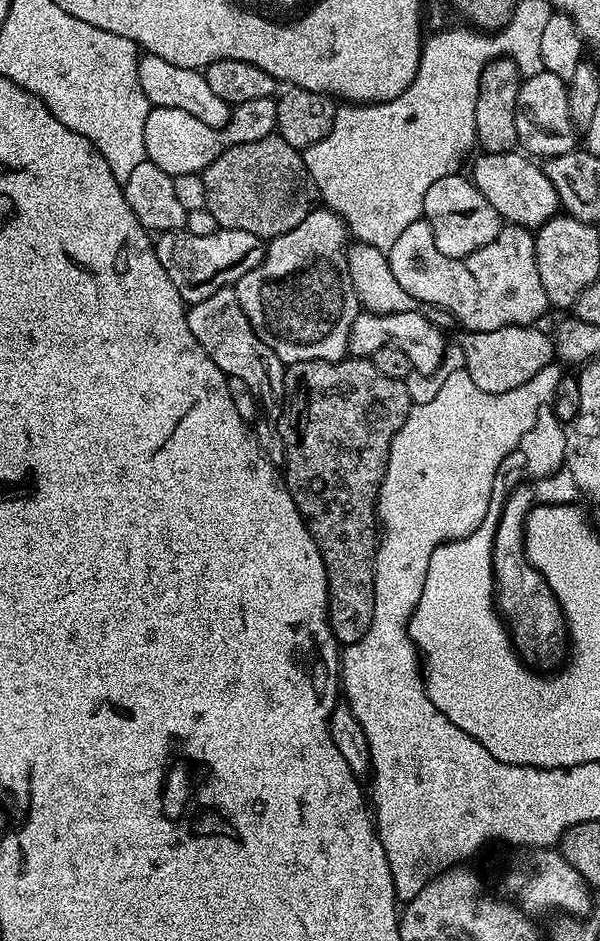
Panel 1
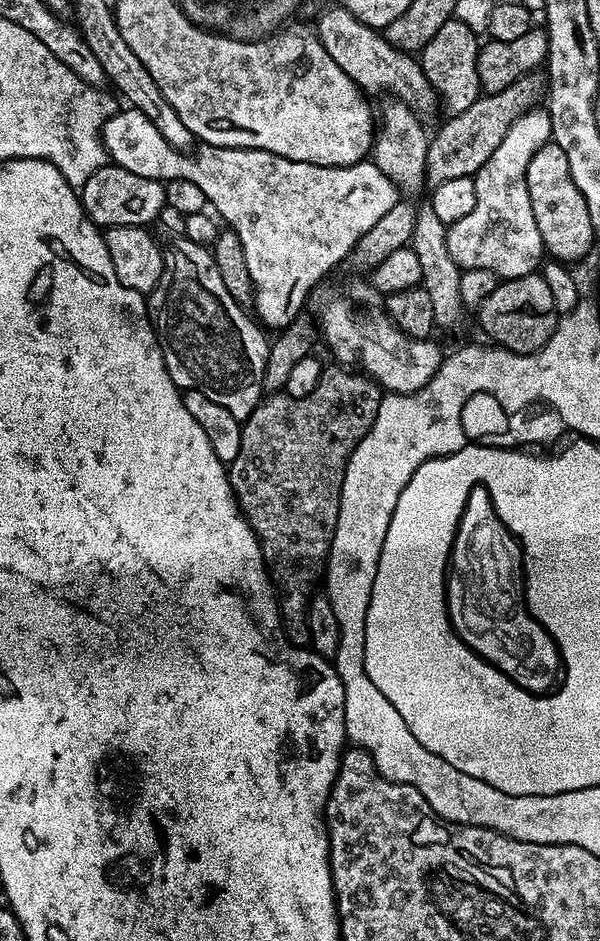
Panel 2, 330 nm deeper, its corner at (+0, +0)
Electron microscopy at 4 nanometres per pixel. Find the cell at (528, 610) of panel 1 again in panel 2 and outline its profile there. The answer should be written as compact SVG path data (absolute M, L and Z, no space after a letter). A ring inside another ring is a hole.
M484 492L466 494L454 530L448 572L442 578L448 588L452 636L464 640L466 650L512 680L512 686L524 694L538 700L560 696L570 676L564 650L538 616L524 612L520 546L500 526Z

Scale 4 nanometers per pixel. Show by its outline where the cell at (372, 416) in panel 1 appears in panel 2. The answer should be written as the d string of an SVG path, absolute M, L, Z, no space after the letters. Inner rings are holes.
M335 366L323 373L316 388L306 398L294 398L287 394L268 394L261 399L259 406L249 414L248 419L243 421L240 433L242 434L242 447L238 450L238 458L228 468L228 480L232 483L232 489L236 495L236 501L240 503L240 509L244 511L244 516L248 520L249 526L256 532L256 537L260 540L260 549L264 555L265 562L268 563L268 575L271 576L273 584L278 589L278 599L280 602L280 615L284 617L284 632L288 636L288 641L301 646L311 645L310 630L308 629L307 606L317 591L316 583L321 583L326 572L328 563L328 551L330 542L334 538L334 527L330 526L330 508L328 512L328 500L339 501L342 494L342 482L346 474L346 466L350 454L362 442L365 434L372 429L374 418L378 414L378 408L382 399L382 389L371 376L365 376L356 370L349 370L344 366Z

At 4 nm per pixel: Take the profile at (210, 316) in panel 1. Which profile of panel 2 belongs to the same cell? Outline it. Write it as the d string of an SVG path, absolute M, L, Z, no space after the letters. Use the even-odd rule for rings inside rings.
M176 238L172 245L167 245L164 252L164 269L162 270L162 278L158 278L158 286L154 286L154 290L147 297L148 314L152 318L152 323L156 325L156 337L160 340L160 349L164 355L166 362L166 370L170 374L170 378L176 383L177 388L181 390L192 390L206 394L206 398L211 398L213 402L218 402L218 406L226 406L226 410L230 410L230 414L234 414L234 418L238 421L245 421L249 414L254 411L260 404L264 391L264 371L268 362L268 350L270 347L269 337L266 335L265 329L251 315L247 316L245 305L240 304L230 296L230 290L226 290L226 285L222 283L222 274L218 274L218 266L216 259L212 257L211 251L207 247L203 248L200 244L195 244L192 240L180 240L184 238Z

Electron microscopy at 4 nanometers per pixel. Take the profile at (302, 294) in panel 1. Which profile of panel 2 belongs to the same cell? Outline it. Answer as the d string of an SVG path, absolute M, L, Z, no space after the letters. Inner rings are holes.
M125 107L118 110L104 124L104 129L100 131L100 138L104 142L104 150L107 159L113 164L117 164L122 170L130 170L130 174L138 174L141 178L154 178L161 182L170 180L189 180L198 186L198 190L202 190L202 194L206 194L209 205L225 220L225 225L230 226L231 231L238 234L242 242L242 248L246 250L246 266L250 270L250 278L254 282L255 315L263 324L265 329L283 330L289 328L290 325L301 319L300 311L304 308L304 303L308 300L308 291L323 278L327 272L332 272L341 263L347 261L353 246L358 242L358 238L362 238L362 234L366 234L366 230L370 230L370 226L375 226L380 219L390 211L390 206L394 206L398 199L398 189L396 184L386 174L382 174L382 170L377 164L371 162L361 162L359 164L351 164L350 166L338 166L331 168L330 166L314 166L310 162L294 162L290 158L282 158L278 154L270 154L266 150L254 150L253 148L219 148L213 144L201 143L191 154L187 151L170 146L170 142L166 142L166 138L162 138L162 134L158 134L154 122L150 122L150 118L146 118L146 114L142 114L137 108Z

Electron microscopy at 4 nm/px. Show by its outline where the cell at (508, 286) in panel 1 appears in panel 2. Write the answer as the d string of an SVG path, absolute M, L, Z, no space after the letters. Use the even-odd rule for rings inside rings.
M533 106L516 119L510 130L506 130L506 138L502 138L502 142L494 149L494 154L486 158L486 166L482 166L482 170L476 172L474 210L470 210L466 218L458 218L458 222L447 225L446 246L450 250L450 258L454 258L454 262L461 270L490 270L501 281L506 281L522 278L541 267L546 253L542 234L538 234L538 222L534 222L534 206L530 202L530 190L526 186L526 170L530 166L530 158L534 158L534 154L551 140L550 114L543 107Z

